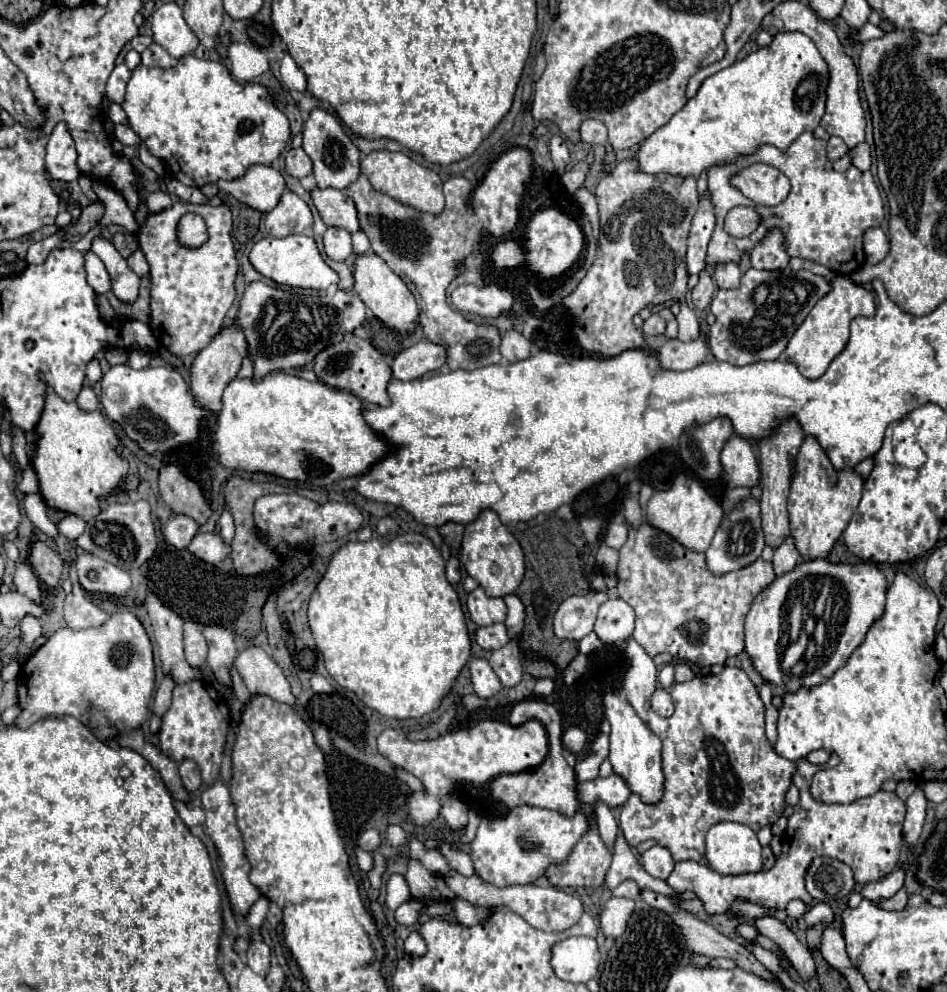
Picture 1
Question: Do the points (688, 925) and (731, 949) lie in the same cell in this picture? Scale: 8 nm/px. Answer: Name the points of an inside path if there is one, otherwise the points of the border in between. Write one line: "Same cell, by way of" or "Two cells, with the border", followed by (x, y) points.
Same cell, by way of (689, 924)

